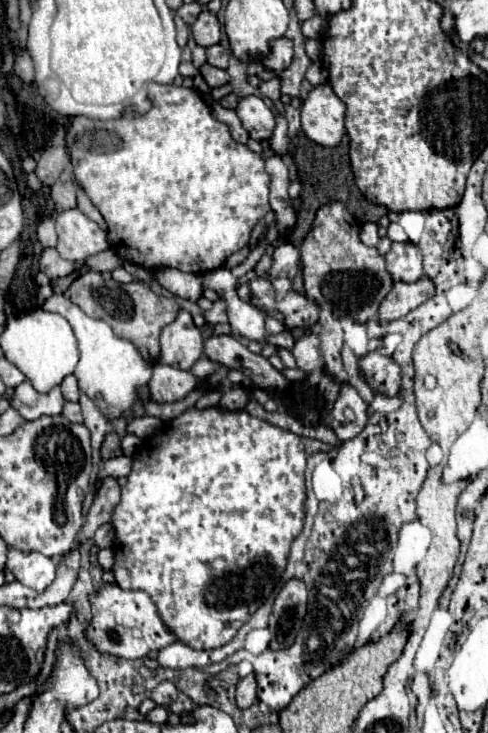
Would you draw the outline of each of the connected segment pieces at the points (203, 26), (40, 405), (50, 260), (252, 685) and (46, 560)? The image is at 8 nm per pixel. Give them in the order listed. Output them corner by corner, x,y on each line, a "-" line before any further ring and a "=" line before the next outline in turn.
203,9
197,17
197,21
191,25
191,33
193,33
193,39
197,45
211,47
211,45
219,43
219,39
221,39
221,25
213,13
=
23,381
21,385
15,387
15,395
11,399
11,407
23,415
25,421
35,421
43,415
59,415
63,409
63,395
61,387
53,387
49,393
37,393
29,381
=
43,249
41,259
39,259
39,267
49,279
67,277
75,271
75,265
71,261
63,259
55,249
=
253,673
237,683
235,701
237,701
239,709
247,709
247,707
251,707
257,701
257,681
255,681
=
9,547
9,555
7,555
7,567
15,573
15,579
31,589
43,591
47,589
53,579
55,579
55,559
37,553
37,551
29,551
23,553
19,549

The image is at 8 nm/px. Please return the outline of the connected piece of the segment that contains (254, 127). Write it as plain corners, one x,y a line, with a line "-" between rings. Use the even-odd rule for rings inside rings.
257,95
241,97
235,113
239,115
239,119
251,139
265,141
271,137
271,133
275,129
275,115
263,103
261,97
257,97

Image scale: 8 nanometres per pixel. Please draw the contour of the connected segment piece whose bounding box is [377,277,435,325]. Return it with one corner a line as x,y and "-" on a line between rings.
425,277
419,279
417,283
395,283
387,299
383,299
377,311
377,319
381,321
381,325
395,321
407,315
409,311
413,311
417,305
421,305
429,297
433,297
433,291
435,291
433,283

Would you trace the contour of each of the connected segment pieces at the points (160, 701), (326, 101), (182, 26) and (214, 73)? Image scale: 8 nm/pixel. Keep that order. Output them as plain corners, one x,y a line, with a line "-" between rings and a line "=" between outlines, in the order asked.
161,681
161,683
153,689
151,699
153,699
157,705
167,707
167,705
171,705
171,703
177,699
177,695
179,695
179,691
177,691
177,687
175,687
171,681
=
323,83
323,85
311,89
311,93
307,95
307,99
301,105
301,129
311,141
315,141
315,143
319,143
323,147
339,145
339,141
341,141
341,137
345,133
345,105
333,93
331,85
=
175,17
175,25
177,25
177,43
179,43
179,47
185,47
187,39
189,39
189,25
179,17
=
203,63
203,65
199,67
199,73
203,75
205,83
207,83
211,89
215,89
215,87
221,87
221,85
229,83
229,75
227,75
227,71
217,69
217,67
211,67
209,63

